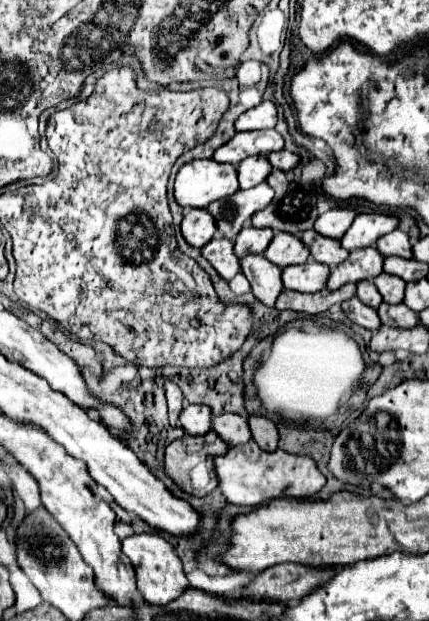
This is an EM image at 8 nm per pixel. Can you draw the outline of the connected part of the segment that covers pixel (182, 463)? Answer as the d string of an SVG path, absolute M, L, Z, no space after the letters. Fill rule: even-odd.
M209 431L203 437L191 437L185 435L181 439L175 439L165 447L165 457L163 457L163 469L165 475L173 479L177 487L181 487L185 493L193 493L189 471L205 457L215 457L217 453L223 453L225 445L221 439Z

